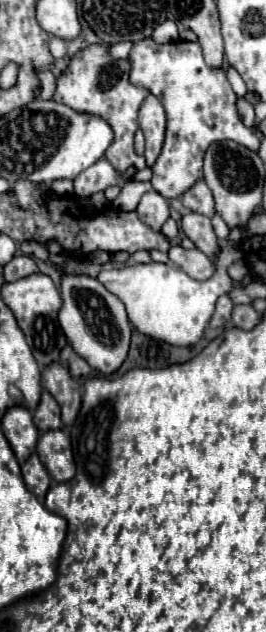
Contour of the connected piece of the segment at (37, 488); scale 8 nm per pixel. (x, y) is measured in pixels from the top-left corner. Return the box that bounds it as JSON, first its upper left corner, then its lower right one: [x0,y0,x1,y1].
[21,453,51,501]

